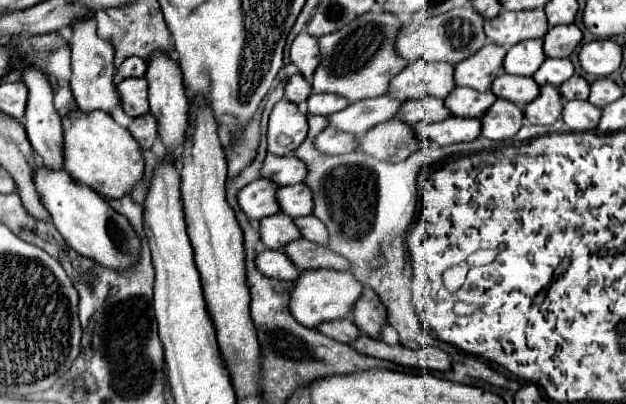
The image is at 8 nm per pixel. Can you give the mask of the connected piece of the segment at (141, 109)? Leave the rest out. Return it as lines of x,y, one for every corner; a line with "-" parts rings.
126,78
118,84
118,94
122,98
122,110
138,118
142,114
148,114
148,82
146,78

